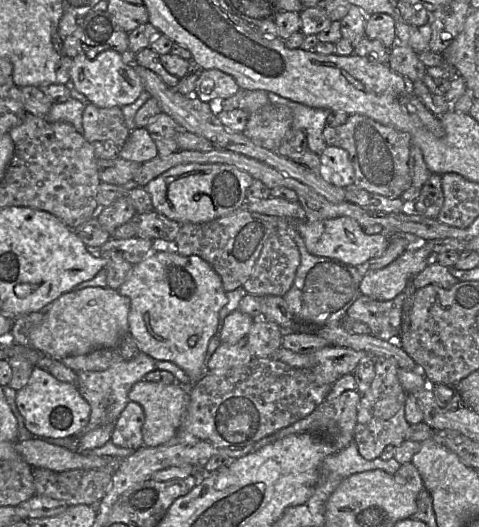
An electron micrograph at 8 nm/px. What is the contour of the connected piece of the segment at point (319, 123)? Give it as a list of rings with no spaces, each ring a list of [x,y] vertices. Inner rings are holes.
[[[267,92],[267,96],[271,103],[287,106],[292,110],[293,122],[291,128],[303,130],[306,134],[308,150],[320,155],[327,146],[323,138],[323,130],[327,125],[327,116],[331,111],[312,108],[272,92]]]

